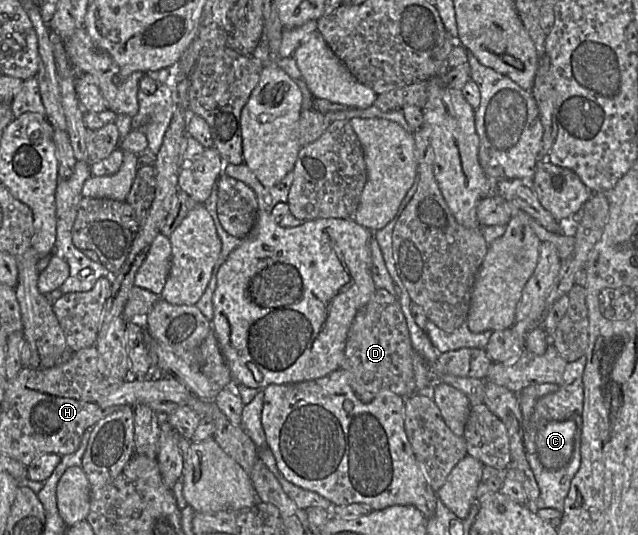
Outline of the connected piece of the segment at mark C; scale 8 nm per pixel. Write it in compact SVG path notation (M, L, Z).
M586 356L567 364L564 383L550 394L537 398L533 413L525 421L526 457L538 483L540 495L535 503L525 503L533 510L554 508L563 512L571 481L581 465L581 425L584 405L583 374Z

